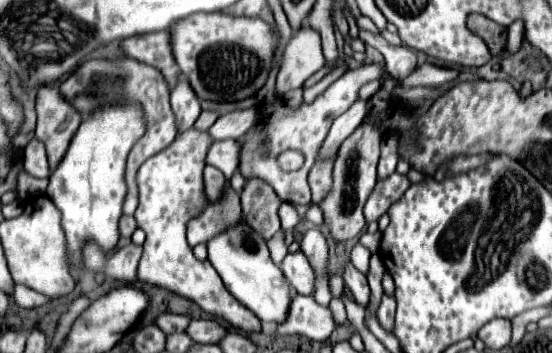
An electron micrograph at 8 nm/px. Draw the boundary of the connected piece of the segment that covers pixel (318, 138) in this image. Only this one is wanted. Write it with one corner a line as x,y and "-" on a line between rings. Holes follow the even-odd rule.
358,66
354,70
344,72
336,82
332,82
324,94
320,94
312,104
302,104
298,108
288,108
284,102
274,102
264,108
262,120
258,118
256,124
238,138
240,142
240,172
246,180
260,178
274,188
280,200
288,200
290,204
310,204
310,186
308,186
308,170
316,162
320,146
328,136
332,122
344,114
356,100
358,90
368,80
380,80
382,68
380,66
-
296,148
304,154
304,166
296,172
282,172
278,166
278,156
284,150

